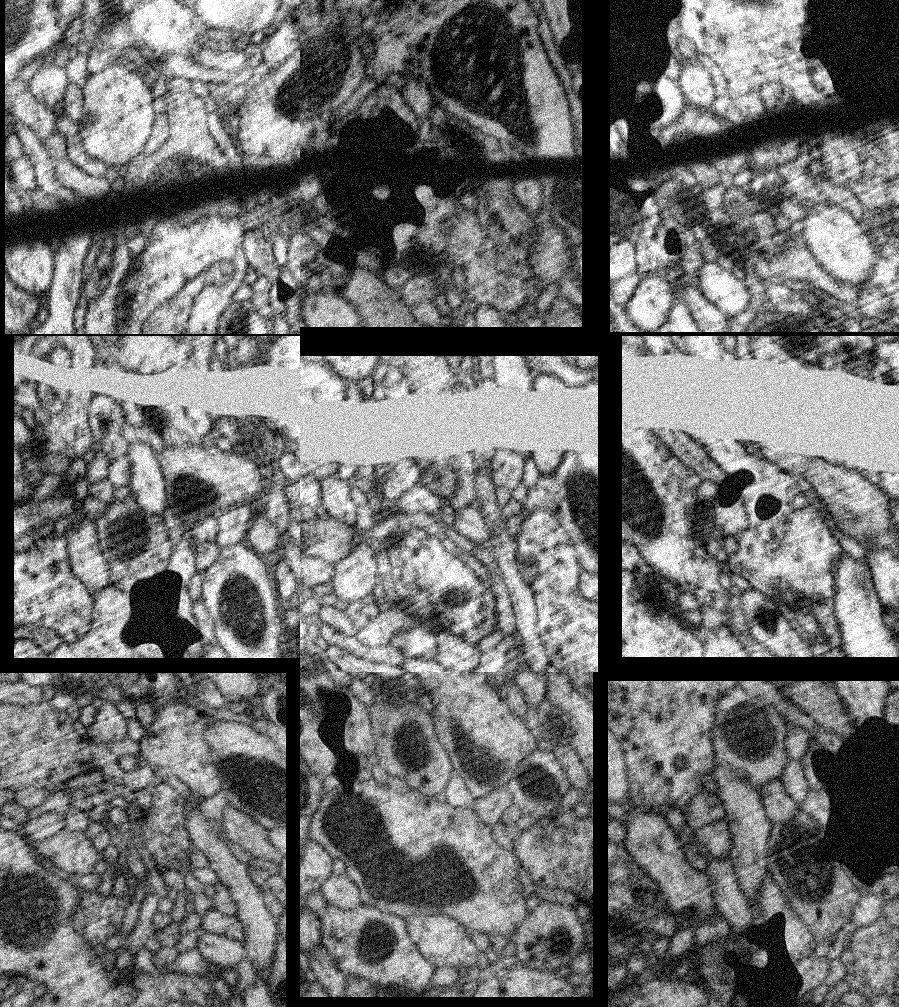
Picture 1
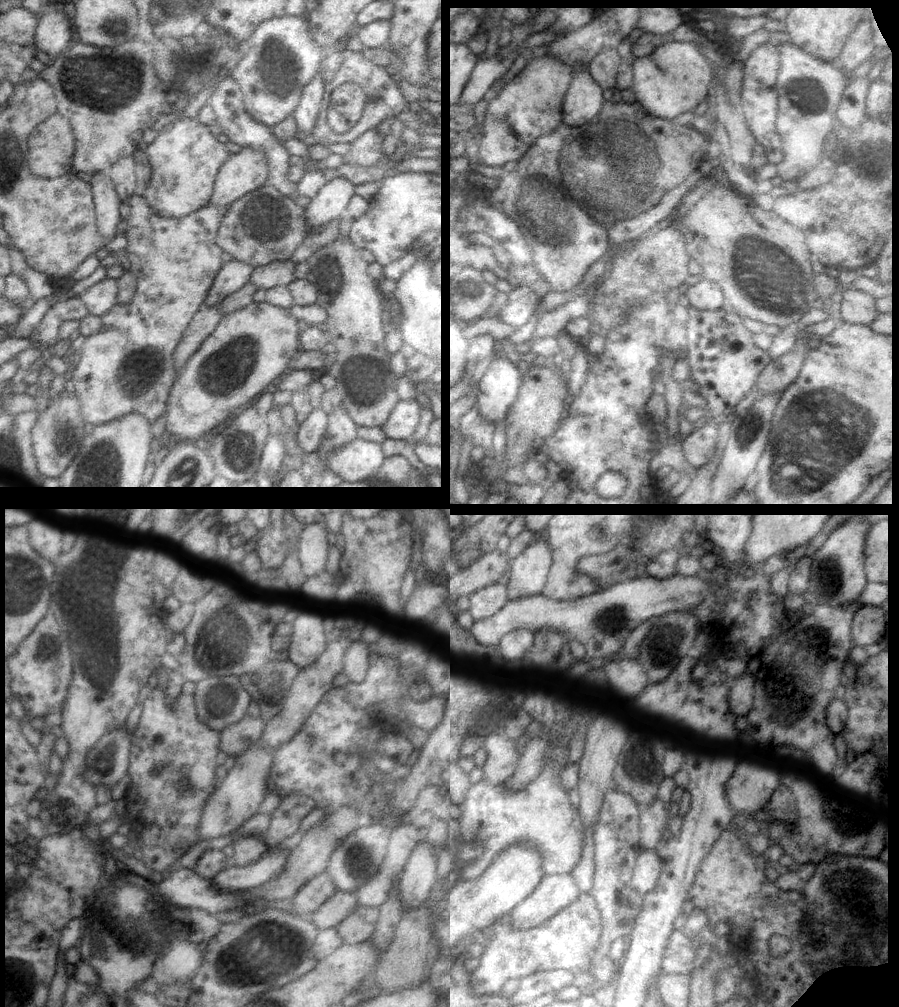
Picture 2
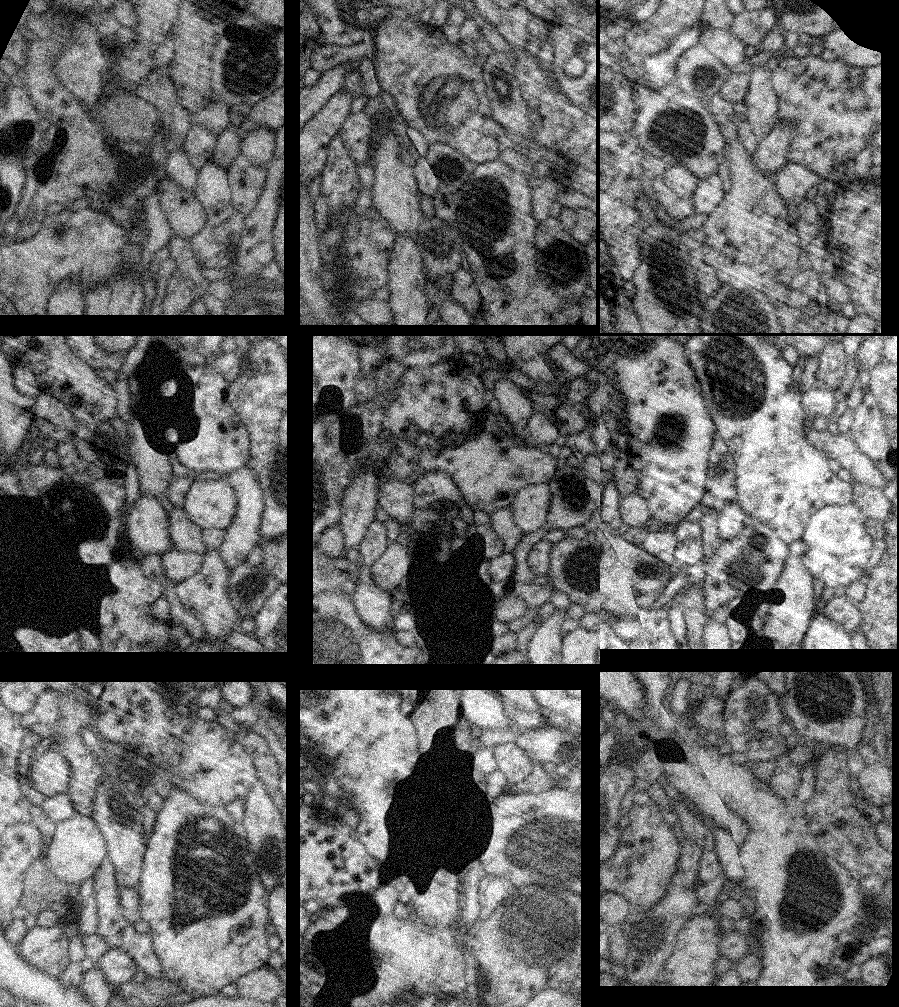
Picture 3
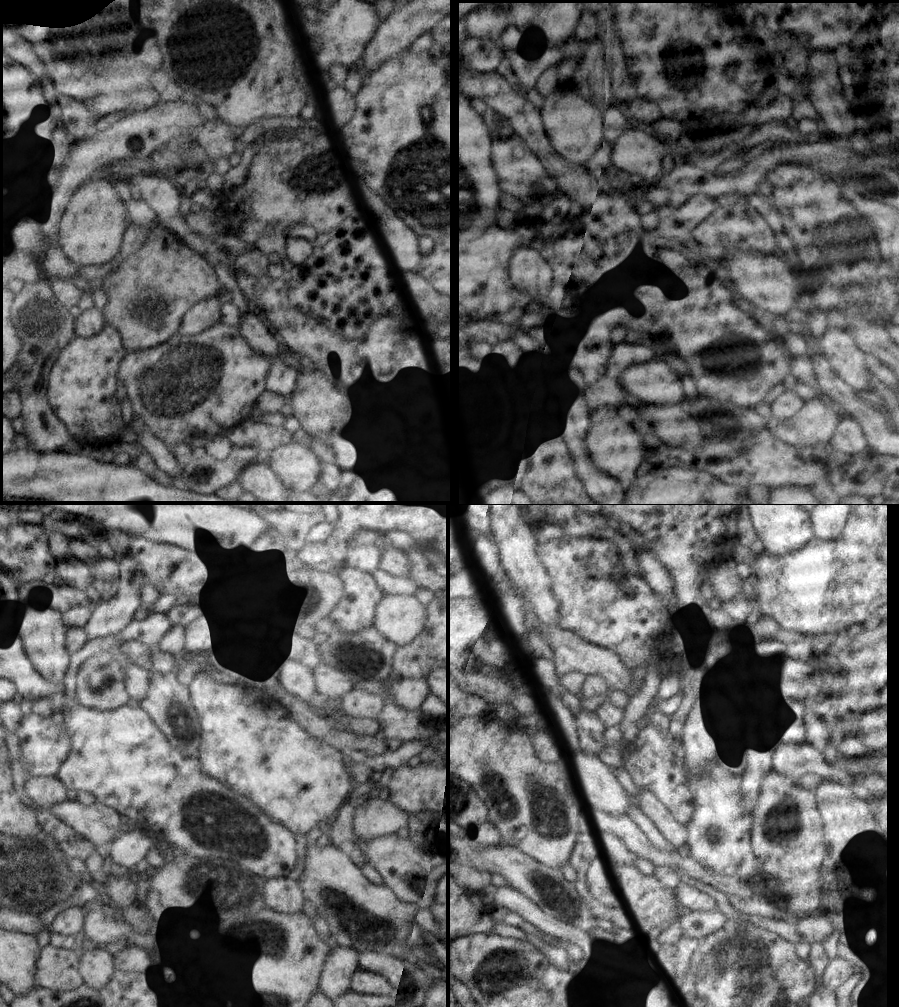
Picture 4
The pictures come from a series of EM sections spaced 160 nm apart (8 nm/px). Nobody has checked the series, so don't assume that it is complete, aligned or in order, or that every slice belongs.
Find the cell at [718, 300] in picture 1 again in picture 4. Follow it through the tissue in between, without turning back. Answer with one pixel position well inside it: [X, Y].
[653, 384]

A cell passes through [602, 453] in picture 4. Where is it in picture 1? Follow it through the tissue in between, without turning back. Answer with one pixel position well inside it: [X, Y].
[652, 302]

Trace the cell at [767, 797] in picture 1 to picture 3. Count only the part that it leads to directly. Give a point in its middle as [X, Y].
[259, 145]

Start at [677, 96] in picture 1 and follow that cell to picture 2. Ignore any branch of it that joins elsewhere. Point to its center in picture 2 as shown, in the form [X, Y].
[837, 577]

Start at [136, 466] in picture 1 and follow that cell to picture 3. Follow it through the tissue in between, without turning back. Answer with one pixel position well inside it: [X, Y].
[717, 644]

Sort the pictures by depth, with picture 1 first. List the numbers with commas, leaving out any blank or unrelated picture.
1, 2, 3, 4

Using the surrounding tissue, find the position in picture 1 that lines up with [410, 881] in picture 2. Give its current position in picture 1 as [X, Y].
[791, 693]

